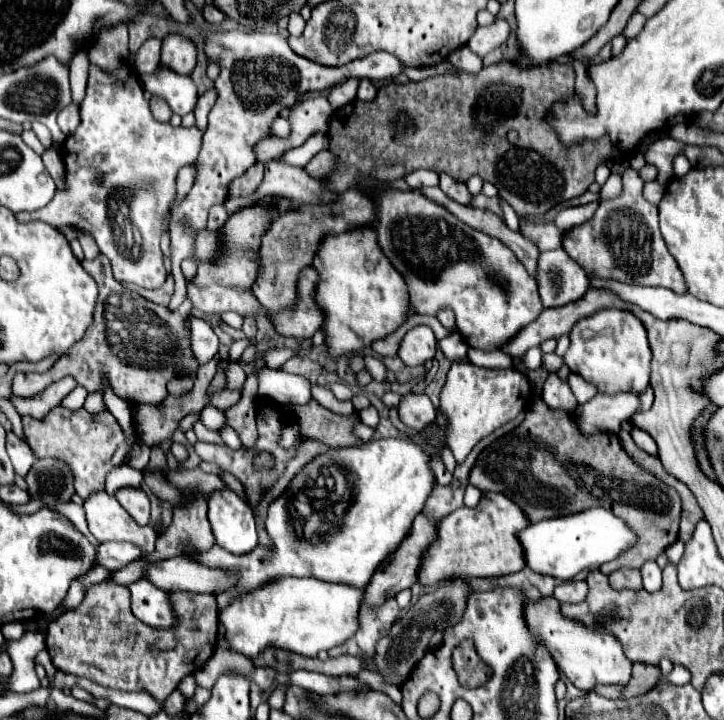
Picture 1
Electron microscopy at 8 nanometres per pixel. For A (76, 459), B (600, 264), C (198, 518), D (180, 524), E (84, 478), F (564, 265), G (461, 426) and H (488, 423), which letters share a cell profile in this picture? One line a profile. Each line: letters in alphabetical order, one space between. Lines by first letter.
A E
B
C D
F
G H

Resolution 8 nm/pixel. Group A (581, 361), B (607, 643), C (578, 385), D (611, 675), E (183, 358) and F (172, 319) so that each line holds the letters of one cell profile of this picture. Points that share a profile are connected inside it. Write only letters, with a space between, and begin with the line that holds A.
A
B D
C
E F

